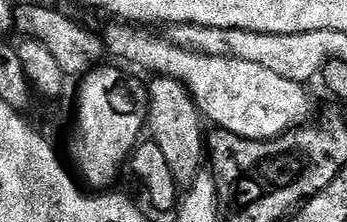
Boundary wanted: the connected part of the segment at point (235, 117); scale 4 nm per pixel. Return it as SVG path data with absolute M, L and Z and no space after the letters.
M116 23L102 37L107 52L111 56L113 53L116 57L125 57L130 64L145 69L148 75L179 81L200 108L203 120L208 123L213 121L216 129L224 129L236 137L245 137L251 141L272 141L309 120L309 90L305 86L290 79L282 79L282 75L274 75L274 71L258 63L195 53L172 45L163 36L151 37L140 29L143 28Z

